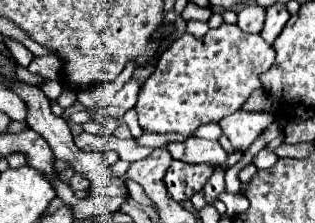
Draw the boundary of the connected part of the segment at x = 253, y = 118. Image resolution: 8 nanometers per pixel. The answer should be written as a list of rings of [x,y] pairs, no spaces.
[[[237,110],[237,114],[229,114],[219,120],[223,134],[229,138],[233,148],[247,150],[253,140],[273,122],[273,114],[267,112],[245,112]]]

